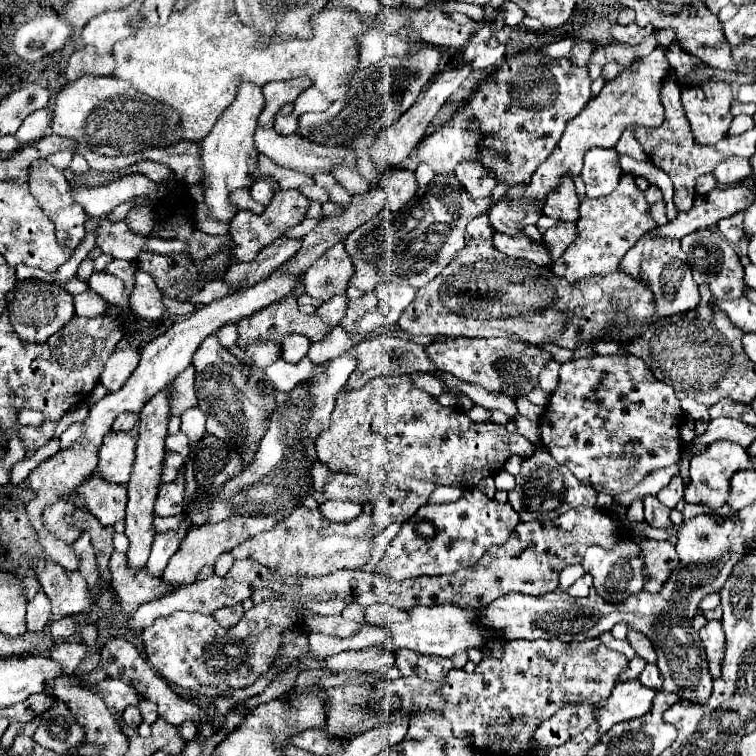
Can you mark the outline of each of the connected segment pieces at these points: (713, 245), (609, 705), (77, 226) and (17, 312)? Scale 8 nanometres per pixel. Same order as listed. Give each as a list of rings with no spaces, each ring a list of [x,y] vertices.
[[[703,228],[703,230],[697,230],[695,234],[681,238],[681,246],[683,246],[685,254],[689,256],[693,280],[697,284],[703,284],[703,282],[709,284],[715,298],[719,298],[719,300],[737,300],[743,296],[743,290],[747,288],[743,284],[743,266],[739,264],[737,252],[731,248],[729,242],[725,242],[725,238],[721,238],[711,228]]]
[[[629,680],[625,684],[617,684],[609,698],[601,704],[601,710],[597,710],[599,716],[599,734],[605,734],[611,730],[613,724],[619,724],[623,720],[639,718],[641,714],[647,714],[653,706],[653,696],[657,692],[639,684],[637,680]]]
[[[35,162],[33,170],[31,170],[31,194],[37,198],[37,202],[41,202],[43,212],[49,216],[49,220],[53,220],[55,224],[55,234],[57,234],[57,242],[61,242],[63,246],[69,246],[69,250],[75,250],[83,238],[85,238],[85,210],[71,198],[69,194],[69,184],[65,180],[65,176],[49,166],[47,162]]]
[[[37,278],[23,280],[15,286],[15,292],[13,292],[13,298],[9,300],[7,310],[9,310],[11,324],[13,324],[15,332],[19,334],[19,338],[25,342],[37,342],[37,344],[45,342],[51,334],[61,330],[75,316],[73,296],[59,286],[41,282]]]

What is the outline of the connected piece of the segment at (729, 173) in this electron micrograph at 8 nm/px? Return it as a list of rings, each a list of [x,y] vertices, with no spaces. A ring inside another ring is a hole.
[[[729,158],[727,162],[719,164],[717,170],[715,170],[715,180],[717,184],[721,186],[727,186],[727,184],[739,184],[743,182],[747,176],[751,174],[749,170],[749,160],[747,158]]]

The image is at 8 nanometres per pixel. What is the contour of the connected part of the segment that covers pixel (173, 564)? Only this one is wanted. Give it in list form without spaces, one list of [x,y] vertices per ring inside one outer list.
[[[231,516],[223,522],[217,522],[217,524],[203,524],[203,526],[195,526],[187,532],[185,540],[181,542],[181,548],[173,554],[173,558],[169,560],[169,566],[165,568],[165,574],[163,578],[167,582],[175,582],[175,584],[191,584],[195,580],[195,576],[199,574],[199,570],[203,566],[213,566],[219,558],[219,554],[223,552],[231,552],[235,546],[239,546],[241,542],[249,540],[251,536],[259,534],[259,532],[265,532],[265,530],[271,530],[275,526],[277,518],[249,518],[249,516]]]

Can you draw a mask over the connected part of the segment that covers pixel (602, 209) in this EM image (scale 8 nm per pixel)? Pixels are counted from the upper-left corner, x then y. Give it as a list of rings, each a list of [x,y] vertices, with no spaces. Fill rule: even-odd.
[[[621,174],[619,184],[613,194],[605,198],[585,198],[579,208],[579,234],[575,242],[563,252],[561,258],[553,262],[553,274],[565,276],[569,282],[577,282],[581,278],[589,278],[595,274],[617,272],[619,260],[627,254],[627,250],[649,230],[657,227],[657,223],[649,216],[649,202],[645,194],[635,186],[633,174]]]

